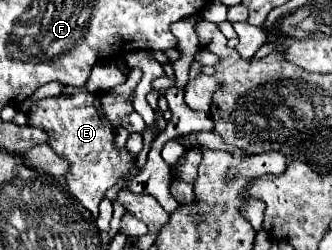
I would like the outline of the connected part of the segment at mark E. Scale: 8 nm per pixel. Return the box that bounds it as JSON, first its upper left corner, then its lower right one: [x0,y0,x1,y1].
[27,85,139,217]

